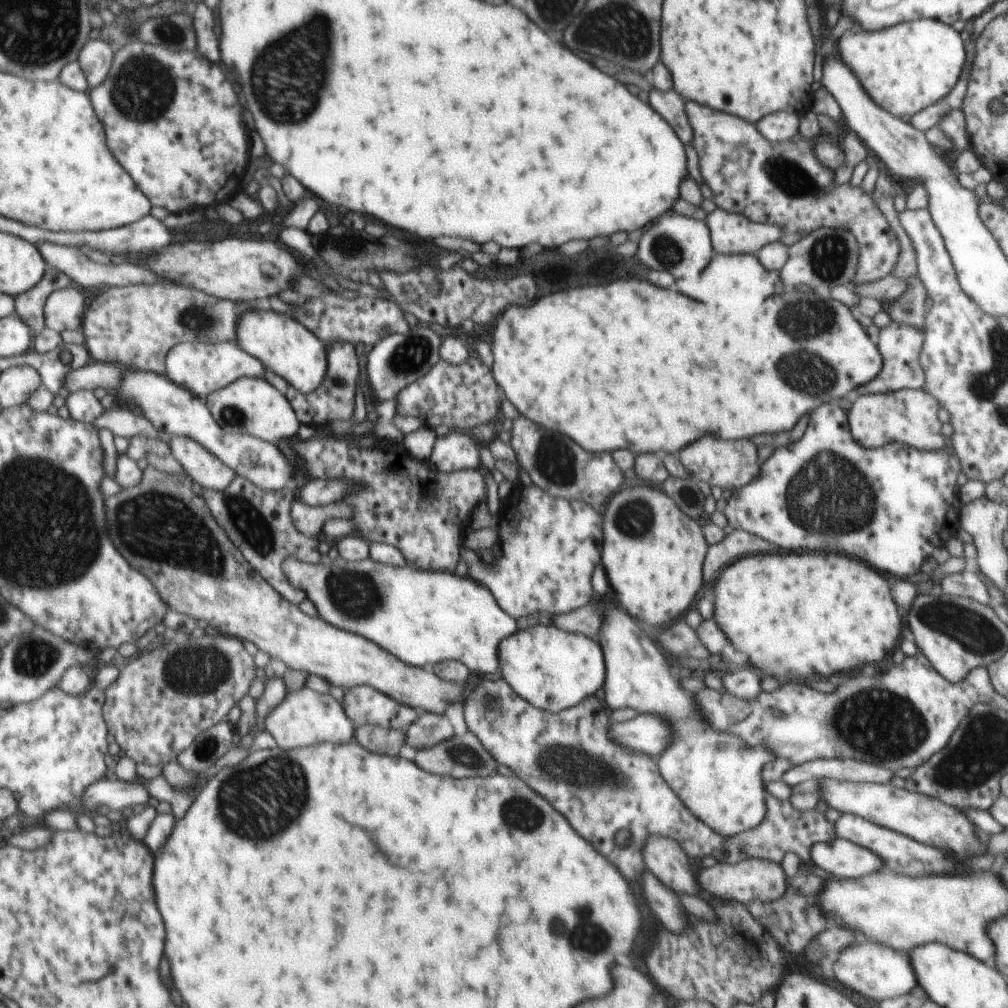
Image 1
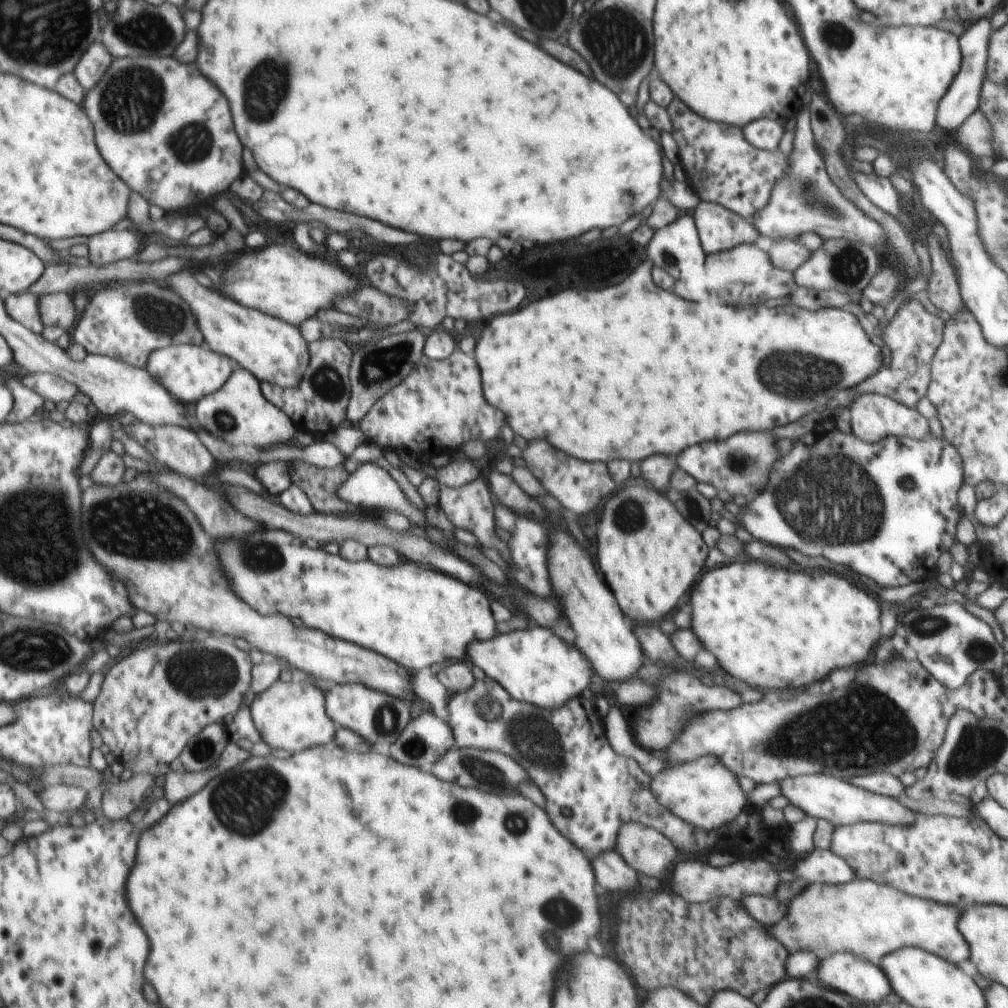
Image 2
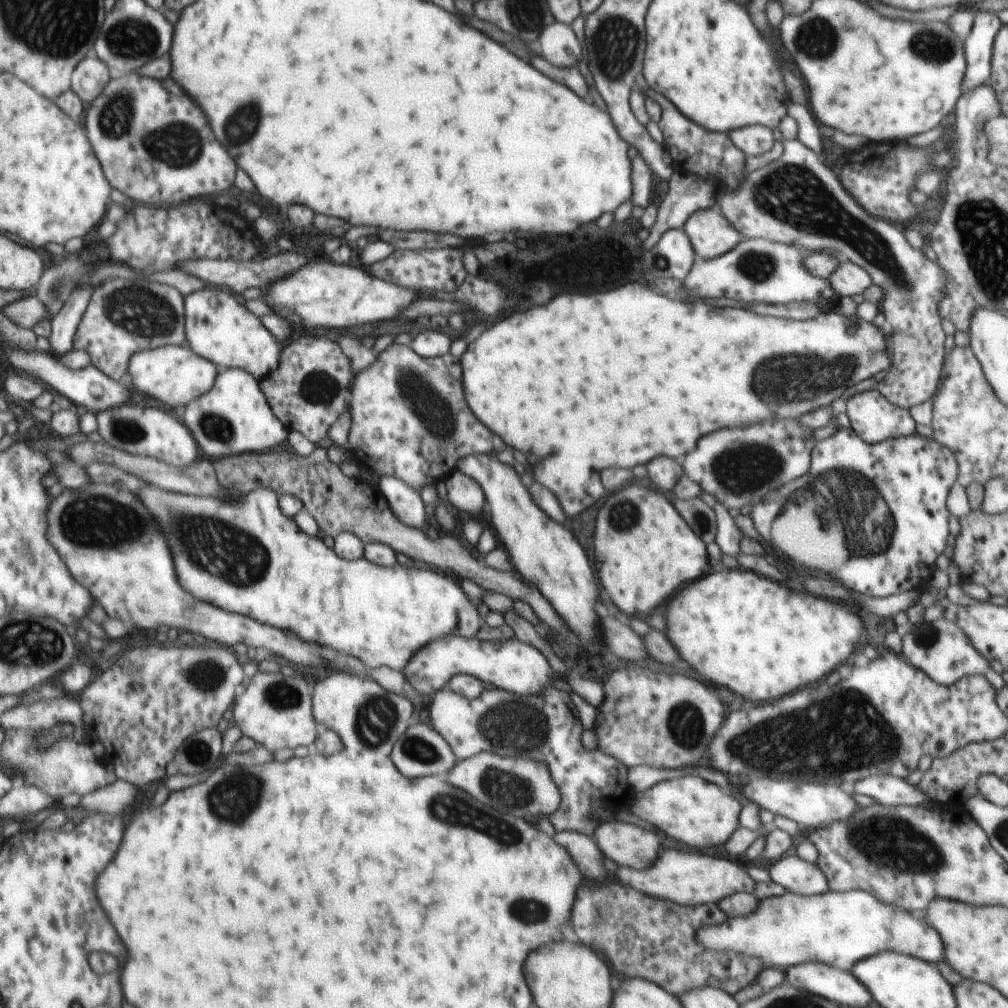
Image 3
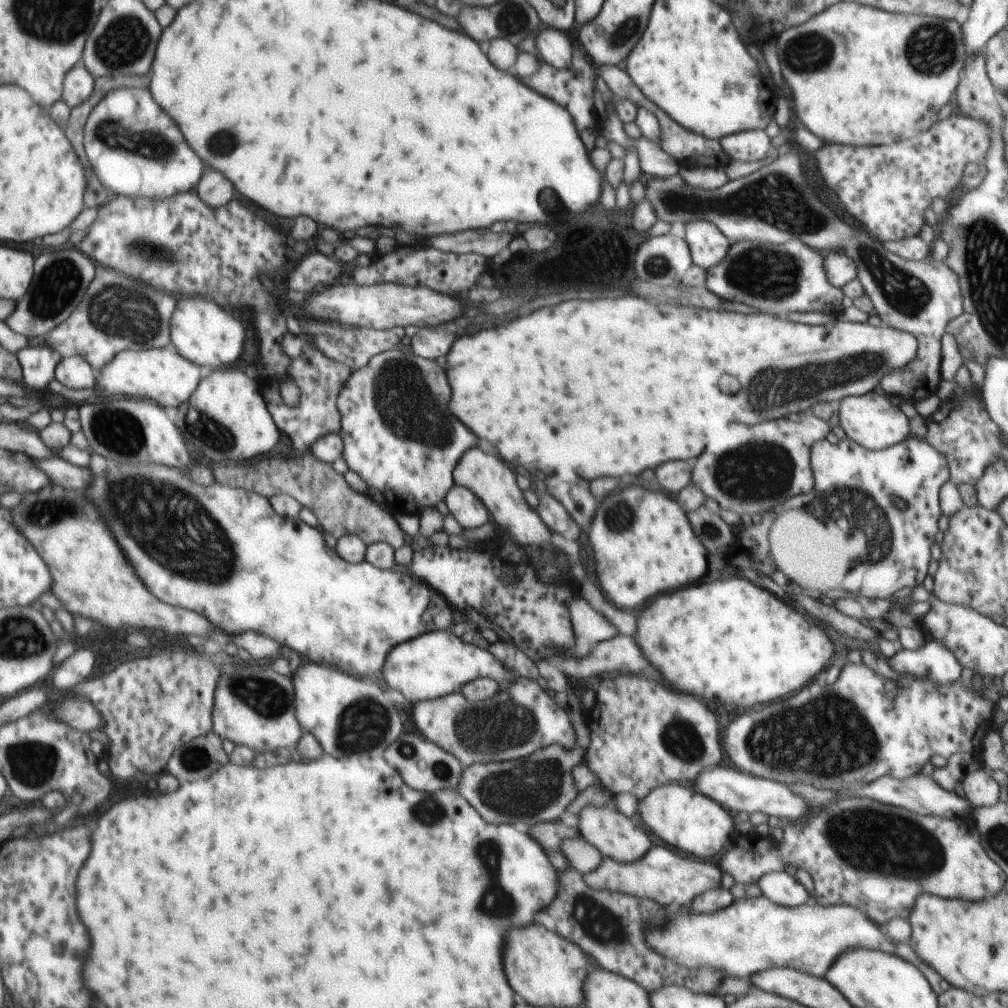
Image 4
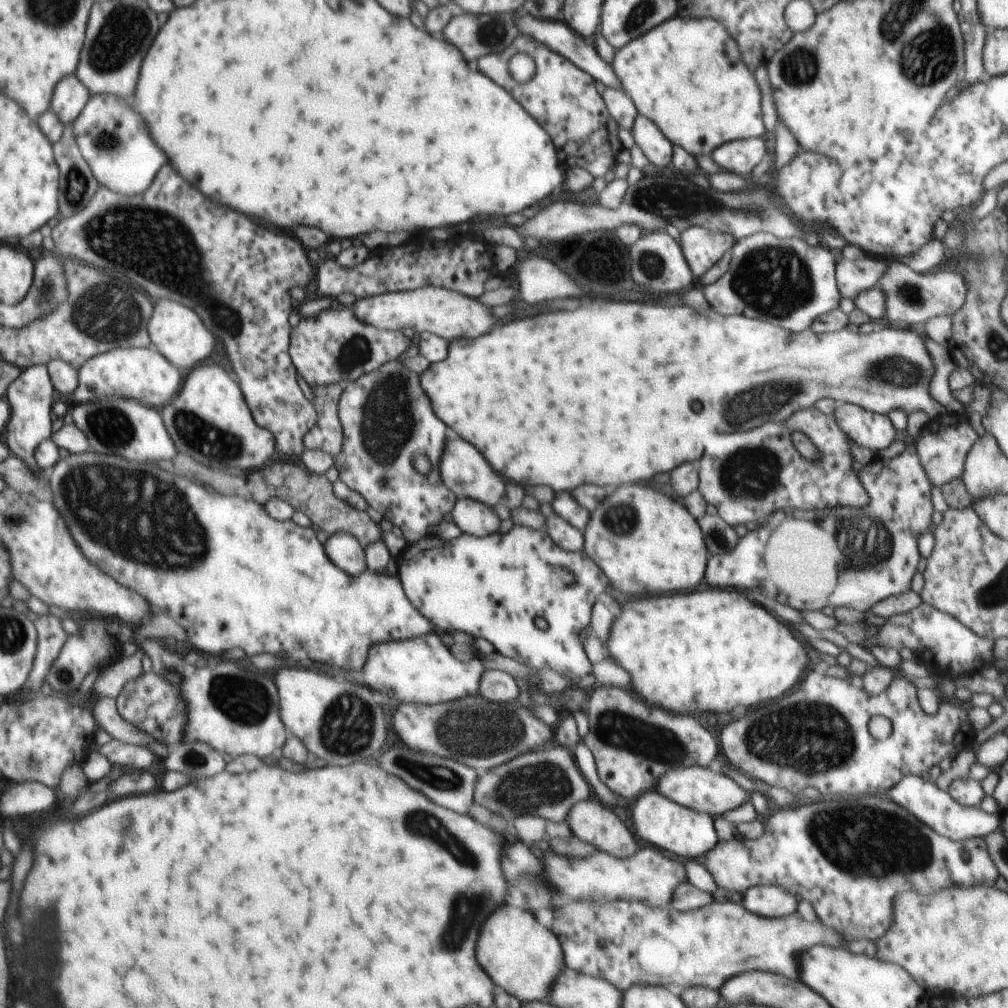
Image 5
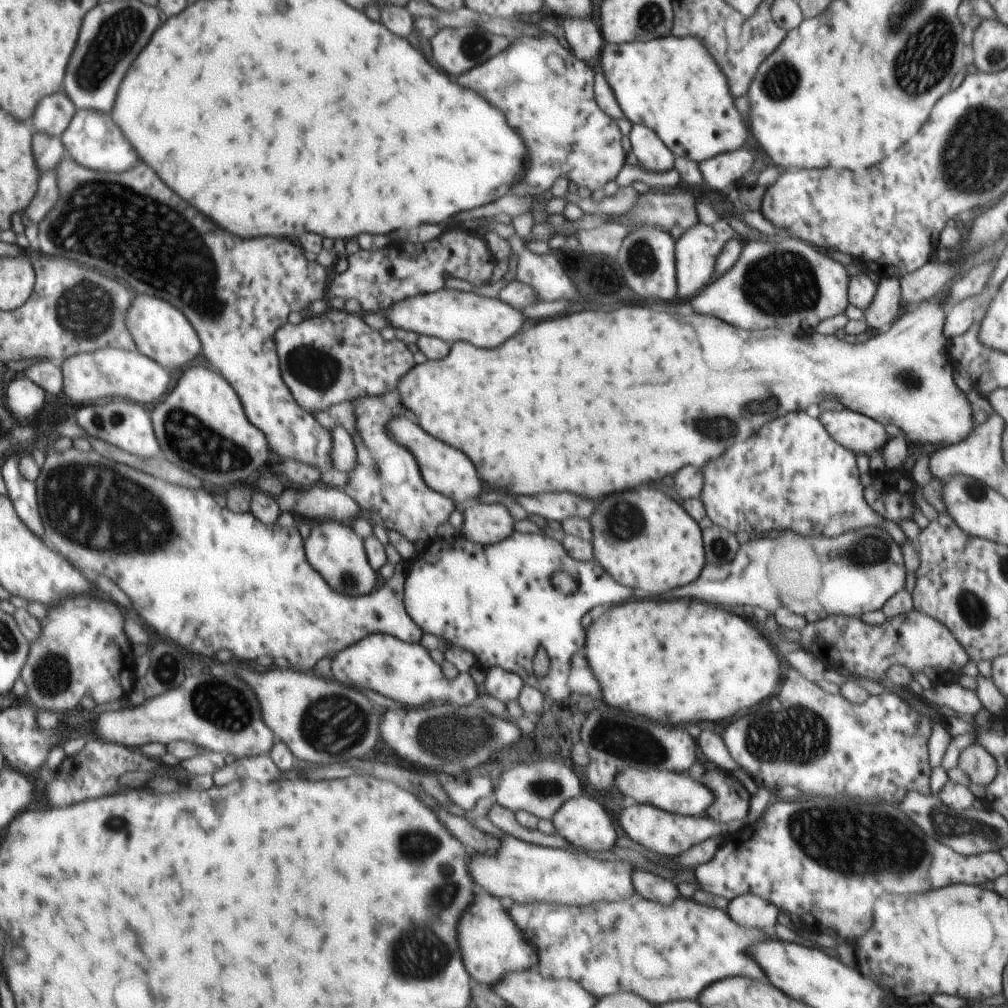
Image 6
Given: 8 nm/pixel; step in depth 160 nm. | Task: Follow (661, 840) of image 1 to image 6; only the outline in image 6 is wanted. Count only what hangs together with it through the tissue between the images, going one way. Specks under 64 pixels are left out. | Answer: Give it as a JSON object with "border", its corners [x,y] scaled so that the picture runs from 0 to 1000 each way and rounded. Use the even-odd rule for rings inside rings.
{"border":[[[575,789],[563,793],[550,807],[546,815],[551,819],[552,826],[561,831],[565,837],[590,847],[606,845],[606,841],[610,840],[613,831],[611,819],[609,819],[605,810],[599,806],[599,802],[589,792],[583,792],[583,790]]]}

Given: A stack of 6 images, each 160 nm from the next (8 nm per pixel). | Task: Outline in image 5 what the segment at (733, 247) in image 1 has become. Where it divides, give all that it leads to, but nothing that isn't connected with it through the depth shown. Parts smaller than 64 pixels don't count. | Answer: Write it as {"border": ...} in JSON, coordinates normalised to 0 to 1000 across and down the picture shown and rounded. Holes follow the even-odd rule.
{"border":[[[685,225],[676,229],[675,244],[688,276],[694,276],[727,245],[729,239],[726,233],[718,229]]]}

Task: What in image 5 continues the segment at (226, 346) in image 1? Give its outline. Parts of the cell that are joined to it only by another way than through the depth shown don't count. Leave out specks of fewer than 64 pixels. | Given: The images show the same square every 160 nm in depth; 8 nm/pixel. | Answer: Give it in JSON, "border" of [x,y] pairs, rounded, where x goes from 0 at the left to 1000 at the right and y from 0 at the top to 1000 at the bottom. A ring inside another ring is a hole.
{"border":[[[151,343],[115,344],[82,359],[76,367],[77,383],[72,389],[72,395],[77,402],[109,394],[133,395],[159,407],[178,390],[184,373],[185,370],[168,360]]]}

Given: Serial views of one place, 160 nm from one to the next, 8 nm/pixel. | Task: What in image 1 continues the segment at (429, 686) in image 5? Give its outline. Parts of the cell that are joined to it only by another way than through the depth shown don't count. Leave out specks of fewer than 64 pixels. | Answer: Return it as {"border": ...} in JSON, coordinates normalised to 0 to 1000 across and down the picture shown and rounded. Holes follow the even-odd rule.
{"border":[[[526,621],[501,633],[493,649],[498,673],[528,700],[553,707],[571,700],[598,683],[601,665],[595,641],[581,631],[563,629],[550,621]]]}

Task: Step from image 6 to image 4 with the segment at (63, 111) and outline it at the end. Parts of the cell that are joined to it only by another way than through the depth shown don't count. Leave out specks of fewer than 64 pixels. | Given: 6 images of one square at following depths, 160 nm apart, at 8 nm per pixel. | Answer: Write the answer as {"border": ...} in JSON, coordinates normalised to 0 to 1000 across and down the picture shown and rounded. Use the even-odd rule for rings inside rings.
{"border":[[[77,63],[71,66],[63,76],[62,99],[70,108],[86,104],[86,99],[94,86],[94,79],[83,64]]]}

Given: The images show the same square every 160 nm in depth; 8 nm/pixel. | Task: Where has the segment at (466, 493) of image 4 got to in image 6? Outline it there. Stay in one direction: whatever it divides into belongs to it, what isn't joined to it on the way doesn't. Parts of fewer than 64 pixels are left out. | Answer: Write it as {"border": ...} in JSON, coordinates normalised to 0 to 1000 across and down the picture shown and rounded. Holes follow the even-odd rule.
{"border":[[[474,499],[459,507],[460,520],[457,528],[468,538],[492,540],[510,528],[510,516],[496,499]]]}

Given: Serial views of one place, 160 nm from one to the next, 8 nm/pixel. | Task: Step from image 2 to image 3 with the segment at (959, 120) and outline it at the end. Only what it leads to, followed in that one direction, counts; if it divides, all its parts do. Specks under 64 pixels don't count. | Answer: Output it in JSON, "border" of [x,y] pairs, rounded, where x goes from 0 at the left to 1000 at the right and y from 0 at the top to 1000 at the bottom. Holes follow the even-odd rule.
{"border":[[[974,11],[966,14],[964,26],[955,41],[958,69],[953,83],[954,90],[980,82],[985,40],[994,25],[990,15]]]}

